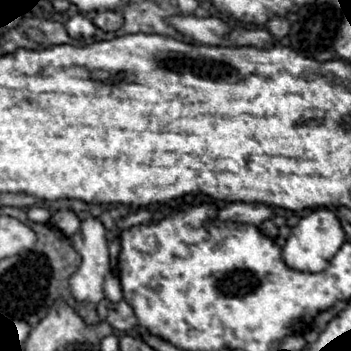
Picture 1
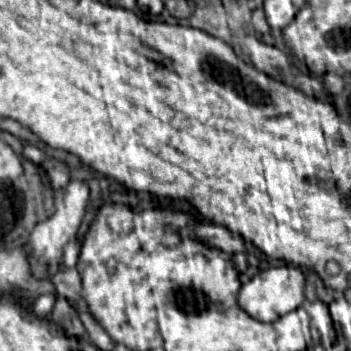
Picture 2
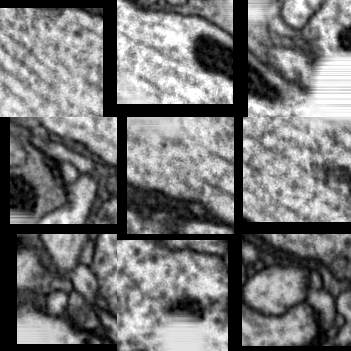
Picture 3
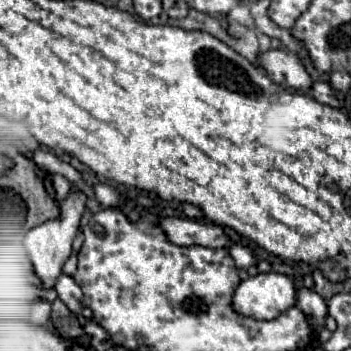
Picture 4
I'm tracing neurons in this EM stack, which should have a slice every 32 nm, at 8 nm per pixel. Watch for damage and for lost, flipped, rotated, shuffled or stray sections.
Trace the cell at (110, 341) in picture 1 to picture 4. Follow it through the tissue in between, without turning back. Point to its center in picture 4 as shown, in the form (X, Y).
(40, 311)

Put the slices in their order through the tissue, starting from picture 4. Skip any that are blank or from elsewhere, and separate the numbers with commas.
4, 3, 2, 1

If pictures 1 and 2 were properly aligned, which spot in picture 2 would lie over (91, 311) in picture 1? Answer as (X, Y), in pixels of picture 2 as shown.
(42, 263)

